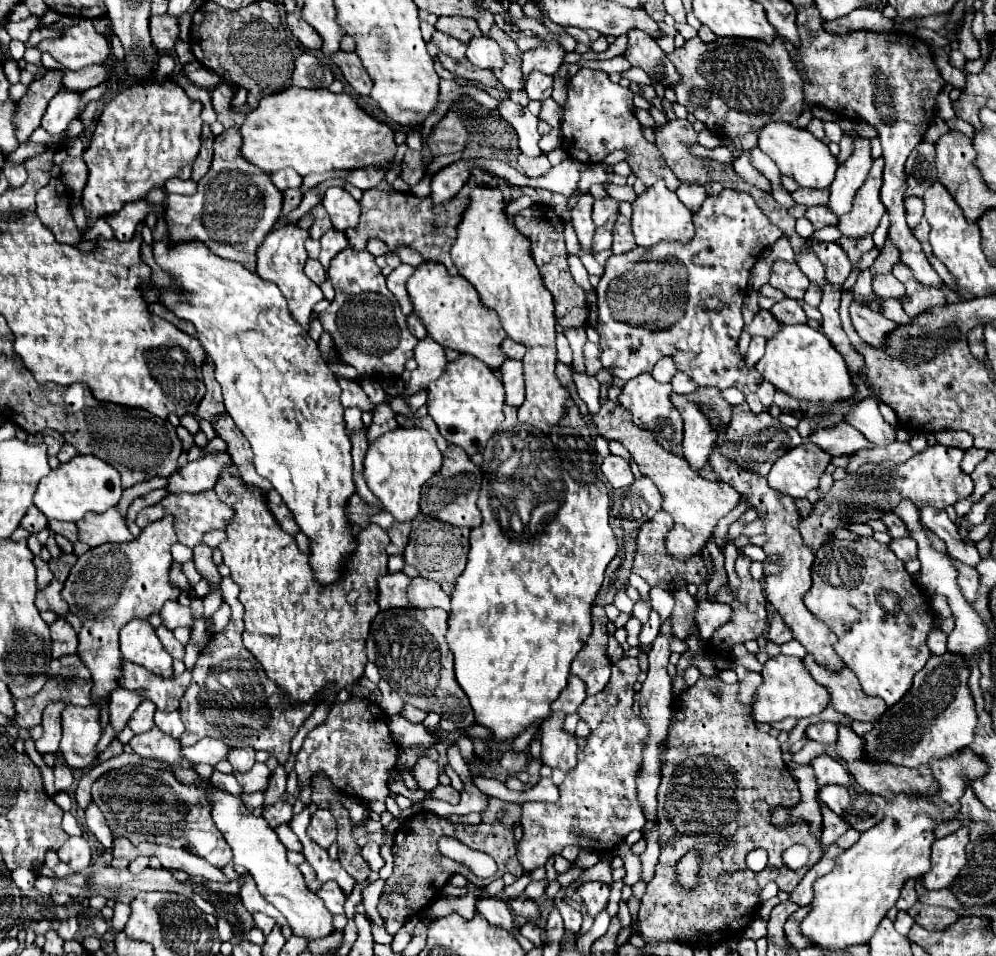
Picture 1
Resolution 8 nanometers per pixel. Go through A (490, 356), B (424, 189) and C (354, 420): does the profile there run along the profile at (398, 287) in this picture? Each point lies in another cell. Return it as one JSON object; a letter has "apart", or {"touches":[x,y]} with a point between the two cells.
{"A":{"touches":[407,292]},"B":"apart","C":"apart"}

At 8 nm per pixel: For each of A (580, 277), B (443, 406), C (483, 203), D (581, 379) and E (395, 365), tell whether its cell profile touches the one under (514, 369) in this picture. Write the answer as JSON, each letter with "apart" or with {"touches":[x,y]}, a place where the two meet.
{"A":"apart","B":{"touches":[504,390]},"C":{"touches":[524,383]},"D":"apart","E":"apart"}

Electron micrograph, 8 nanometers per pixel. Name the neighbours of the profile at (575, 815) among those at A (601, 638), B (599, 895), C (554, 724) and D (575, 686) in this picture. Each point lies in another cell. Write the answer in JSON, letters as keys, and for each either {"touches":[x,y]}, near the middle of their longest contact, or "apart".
{"A":{"touches":[605,684]},"B":"apart","C":{"touches":[576,760]},"D":{"touches":[581,704]}}

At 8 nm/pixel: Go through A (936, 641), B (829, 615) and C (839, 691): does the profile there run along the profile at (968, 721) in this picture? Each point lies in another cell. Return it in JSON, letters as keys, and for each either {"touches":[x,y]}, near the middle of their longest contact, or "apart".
{"A":{"touches":[939,654]},"B":{"touches":[911,682]},"C":{"touches":[881,716]}}

